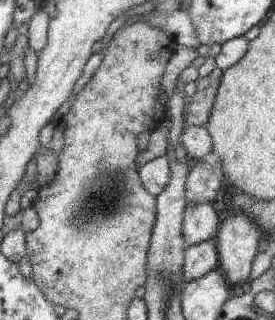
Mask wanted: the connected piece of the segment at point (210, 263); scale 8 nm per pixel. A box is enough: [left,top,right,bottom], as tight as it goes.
[182,239,219,282]

